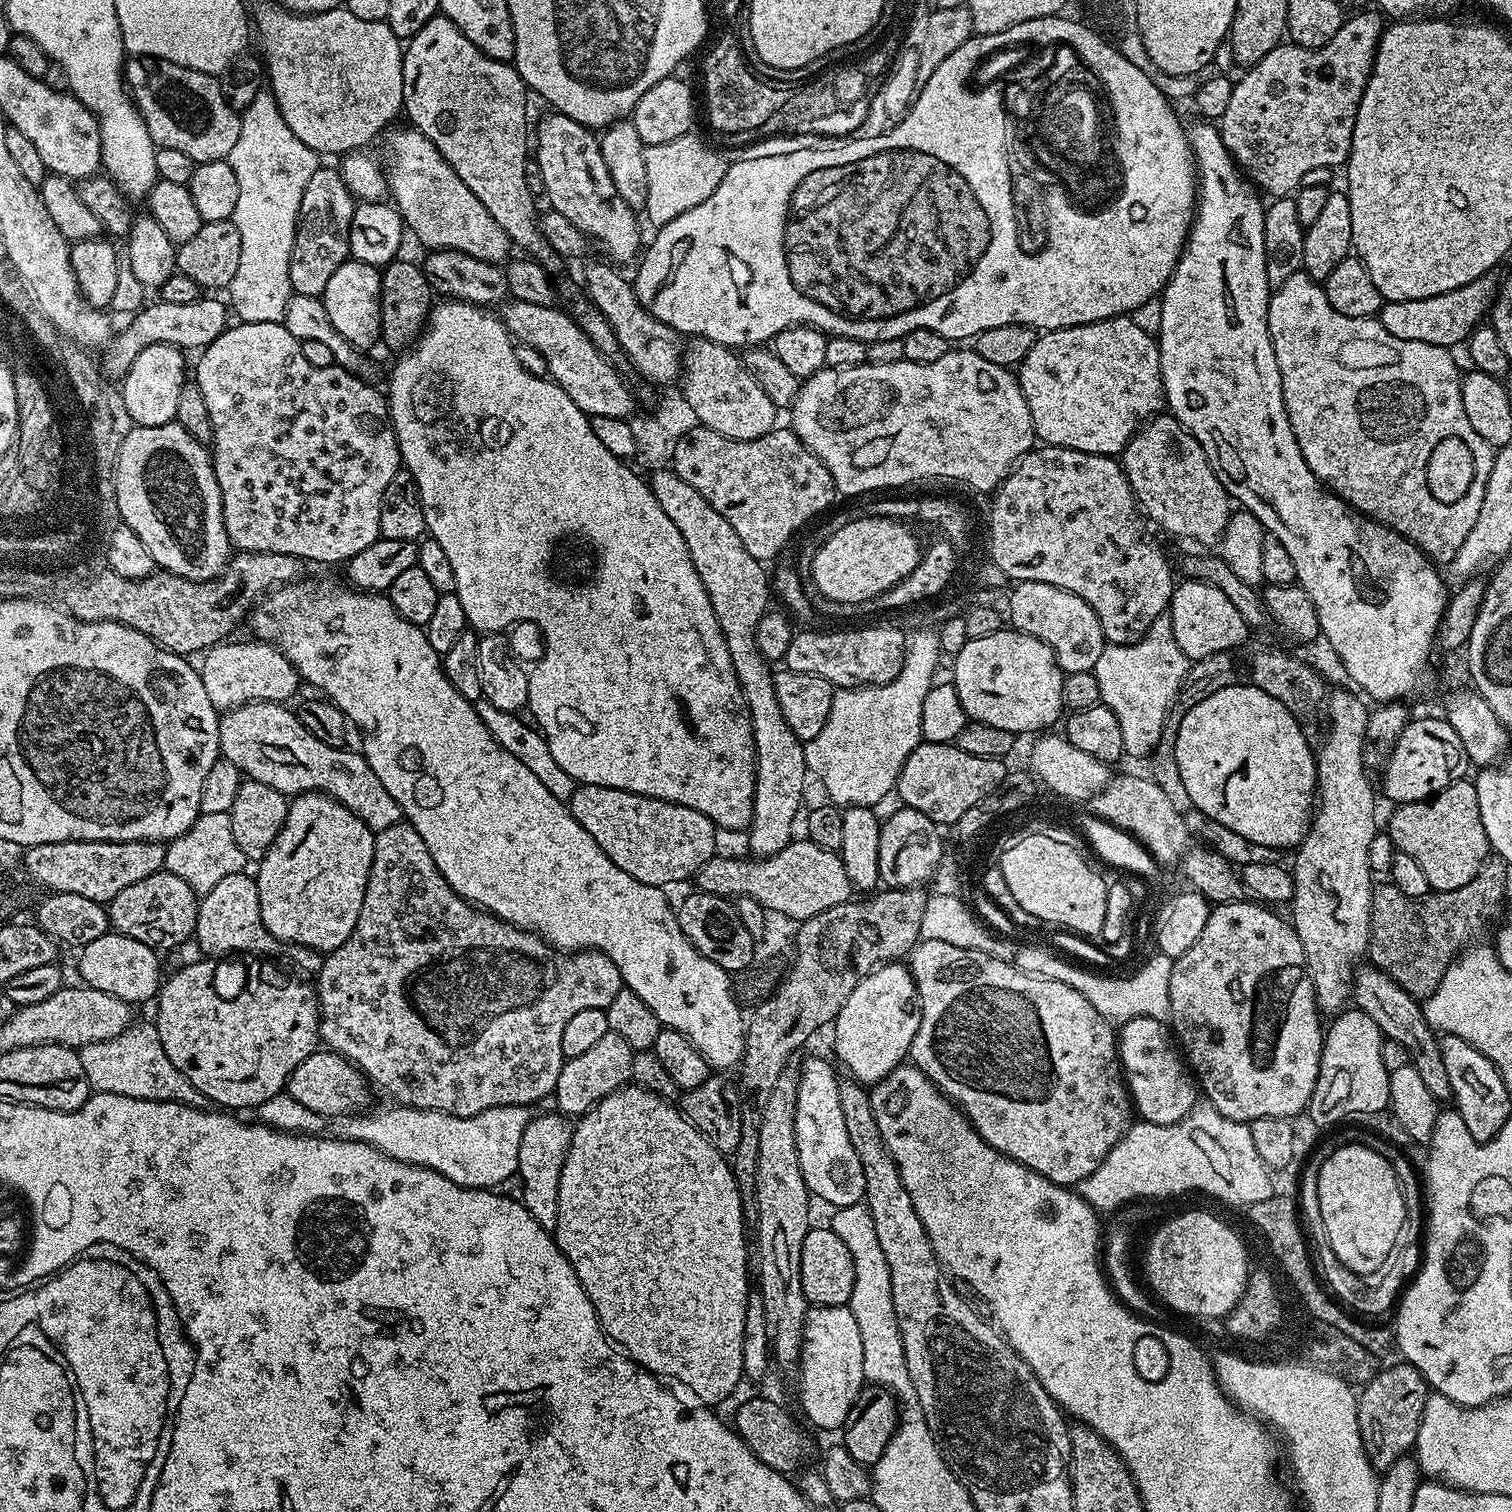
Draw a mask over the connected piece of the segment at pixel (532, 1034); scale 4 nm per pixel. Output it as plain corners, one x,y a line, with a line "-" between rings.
401,822
386,826
386,830
376,833
362,914
358,914
358,922
350,938
324,956
324,965
315,977
314,987
320,1000
320,1039
323,1047
345,1056
375,1091
377,1088
382,1095
389,1096
392,1099
389,1101
396,1106
445,1112
451,1116
473,1116
498,1106
536,1106
539,1100
547,1096
549,1099
555,1093
558,1074
562,1074
566,1059
562,1050
562,1030
566,1030
566,1022
570,1022
570,1018
574,1018
574,1014
579,1014
581,1010
608,1009
610,1002
614,1002
615,996
624,987
624,979
620,976
618,966
614,966
606,954
595,950
571,954
557,950
535,932
524,932
464,901
448,885
446,878
442,878
438,866
434,866
430,850
426,850
426,842
422,842
418,830
414,830
407,822

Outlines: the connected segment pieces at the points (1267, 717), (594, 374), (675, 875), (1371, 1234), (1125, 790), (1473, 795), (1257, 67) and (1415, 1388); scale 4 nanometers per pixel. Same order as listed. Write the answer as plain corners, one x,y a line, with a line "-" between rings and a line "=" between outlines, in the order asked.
1235,684
1220,688
1214,694
1195,701
1189,708
1192,709
1185,716
1179,717
1176,757
1178,758
1178,774
1182,774
1182,783
1186,785
1186,794
1190,794
1192,808
1204,816
1209,816
1214,822
1226,826
1226,830
1234,830
1234,834
1242,834
1242,838
1258,846
1270,846
1277,850
1295,849
1308,835
1308,828
1312,825
1314,793
1316,792
1316,758
1313,745
1305,738
1304,731
1300,729
1300,724
1294,718
1294,714
1290,714
1290,710
1286,710
1286,706
1282,706
1278,698
1270,698
1266,690
1258,690
1258,686
1253,684
=
513,299
507,301
506,307
508,309
502,312
502,319
509,333
521,345
524,343
536,348
537,354
548,367
547,375
555,384
562,386
570,398
574,398
574,406
578,406
578,410
588,417
606,415
618,419
628,418
637,411
636,400
627,382
616,373
613,361
586,338
586,334
565,309
563,312
560,306
534,306
534,302
=
580,784
574,790
570,807
572,817
594,842
598,842
598,846
602,846
606,858
610,858
618,870
655,888
691,881
698,869
718,852
716,825
706,818
706,814
690,810
690,806
610,786
=
1356,1143
1334,1150
1334,1154
1322,1162
1318,1172
1318,1203
1328,1244
1337,1258
1357,1277
1368,1278
1371,1272
1379,1273
1387,1255
1397,1243
1403,1220
1407,1218
1404,1195
1392,1164
1381,1153
=
1147,775
1109,779
1108,785
1092,797
1090,812
1131,833
1160,866
1179,865
1190,847
1190,833
1184,821
1184,812
1176,808
1174,802
1170,802
1170,798
1166,798
1166,794
1162,794
1162,790
=
1471,779
1456,780
1450,786
1446,786
1446,790
1434,794
1428,800
1398,804
1391,810
1392,817
1388,820
1386,833
1393,840
1396,850
1414,858
1419,869
1426,874
1431,891
1445,892
1458,890
1458,886
1466,886
1480,872
1484,861
1489,859
1486,829
1482,826
1482,814
1478,814
1478,790
=
1371,11
1349,15
1338,34
1321,48
1299,48
1294,43
1281,42
1266,58
1251,65
1241,80
1233,83
1226,114
1218,122
1220,137
1232,159
1261,193
1269,192
1272,198
1292,196
1311,177
1308,176
1311,172
1336,168
1339,164
1341,167
1352,153
1358,106
1386,27
1385,17
1379,11
=
1399,1362
1394,1366
1381,1369
1371,1380
1367,1381
1365,1388
1357,1397
1357,1414
1359,1433
1362,1434
1364,1448
1367,1451
1368,1460
1378,1472
1383,1472
1394,1465
1397,1460
1405,1457
1416,1444
1417,1428
1421,1424
1422,1410
1425,1409
1426,1398
1429,1394
1429,1386
1424,1376
1412,1364

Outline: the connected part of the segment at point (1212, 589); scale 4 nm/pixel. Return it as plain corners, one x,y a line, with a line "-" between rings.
1187,578
1181,581
1172,589
1170,615
1174,638
1178,638
1178,646
1182,646
1189,661
1204,660
1219,652
1239,649
1247,641
1244,639
1250,635
1250,629
1242,614
1238,614
1238,606
1234,606
1218,586

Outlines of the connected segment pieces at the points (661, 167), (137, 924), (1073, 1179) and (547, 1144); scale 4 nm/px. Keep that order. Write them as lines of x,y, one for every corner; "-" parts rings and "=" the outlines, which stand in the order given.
696,134
682,138
674,138
674,142
666,142
662,146
645,147
646,186
648,187
648,203
646,213
653,226
659,226
678,218
678,214
686,214
686,210
694,210
714,190
718,190
718,182
726,174
726,163
712,148
707,148
=
161,870
116,894
107,905
111,929
126,934
163,952
174,948
195,935
199,899
195,892
178,876
=
920,940
910,953
910,971
916,983
916,993
920,999
920,1025
918,1034
914,1034
914,1042
910,1053
911,1063
939,1092
943,1092
972,1124
991,1148
1002,1155
1017,1160
1022,1166
1034,1170
1050,1182
1065,1186
1079,1185
1090,1174
1096,1173
1098,1166
1114,1150
1114,1146
1127,1134
1134,1123
1134,1105
1128,1094
1128,1085
1120,1066
1118,1055
1118,1032
1101,1012
1094,1010
1078,990
1066,986
1062,982
1054,982
1046,978
1038,978
1026,974
1016,967
1015,963
999,960
990,954
982,954
978,950
970,950
962,946
950,946
946,942
=
559,1111
533,1115
532,1121
522,1133
522,1142
518,1145
518,1166
516,1171
522,1178
524,1208
530,1210
534,1222
543,1228
555,1229
558,1218
558,1178
562,1176
562,1166
570,1150
573,1125
569,1117

